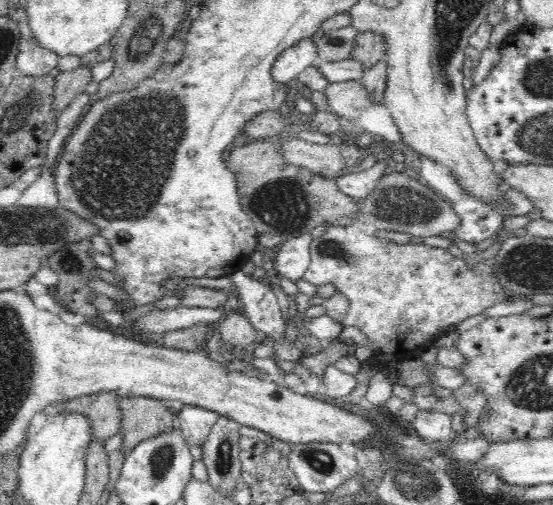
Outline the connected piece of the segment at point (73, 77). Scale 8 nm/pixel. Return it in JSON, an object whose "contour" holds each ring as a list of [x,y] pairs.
{"contour":[[[79,66],[71,71],[60,72],[55,76],[55,89],[53,100],[53,113],[55,116],[62,114],[74,98],[85,92],[84,89],[92,79],[90,70],[92,66]]]}

